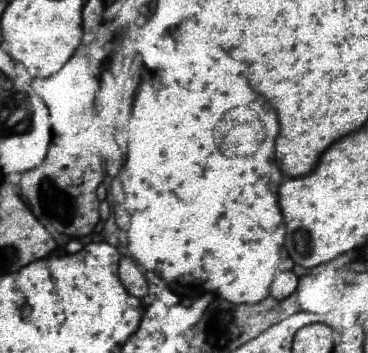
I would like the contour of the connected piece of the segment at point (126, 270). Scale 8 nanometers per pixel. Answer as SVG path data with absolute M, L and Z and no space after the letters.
M122 258L120 260L120 268L118 268L118 276L124 284L124 288L136 296L136 298L144 298L148 294L148 280L144 278L142 268L132 260L132 258Z

